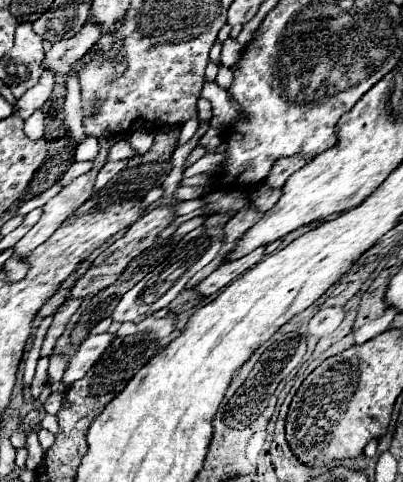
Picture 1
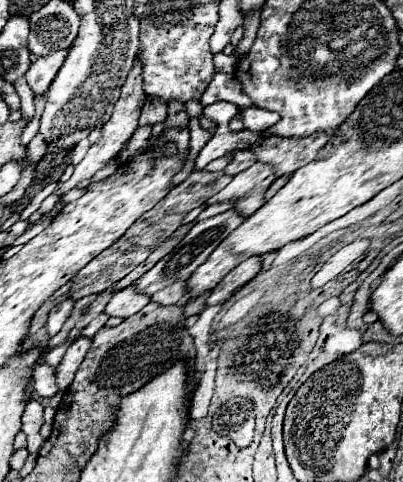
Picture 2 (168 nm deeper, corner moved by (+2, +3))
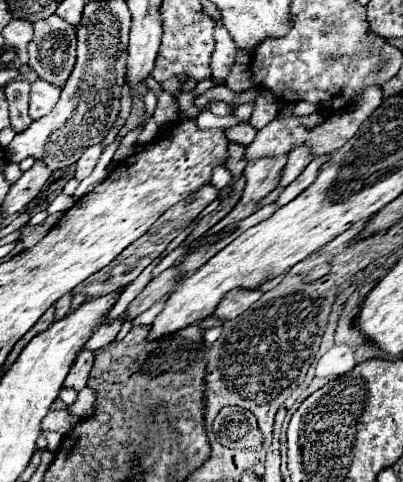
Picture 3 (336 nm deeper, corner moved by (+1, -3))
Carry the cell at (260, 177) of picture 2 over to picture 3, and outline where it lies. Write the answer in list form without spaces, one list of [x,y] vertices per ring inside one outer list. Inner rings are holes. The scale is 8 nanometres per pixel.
[[[300,146],[298,150],[288,152],[288,160],[282,168],[280,180],[276,184],[276,188],[286,188],[290,182],[294,182],[298,178],[298,174],[312,162],[312,158],[308,158],[308,146]]]

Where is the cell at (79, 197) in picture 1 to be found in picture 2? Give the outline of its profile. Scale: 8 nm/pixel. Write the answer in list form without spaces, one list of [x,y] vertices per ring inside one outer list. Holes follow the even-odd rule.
[[[137,54],[137,58],[135,58],[135,62],[133,62],[133,68],[131,68],[131,72],[129,72],[129,76],[127,76],[127,80],[125,80],[125,84],[123,84],[123,88],[121,88],[121,96],[119,96],[119,100],[117,100],[117,104],[115,104],[115,108],[113,108],[113,116],[111,116],[111,120],[101,128],[101,138],[99,138],[99,142],[95,142],[91,148],[89,148],[89,152],[85,154],[85,158],[83,158],[83,162],[81,164],[77,164],[75,166],[75,172],[73,172],[73,176],[71,176],[71,180],[67,180],[67,182],[63,182],[63,184],[59,184],[59,190],[61,190],[61,194],[63,192],[67,192],[67,190],[71,190],[71,188],[75,188],[81,180],[87,180],[87,178],[91,178],[97,170],[101,170],[109,160],[113,160],[119,152],[121,152],[121,148],[123,148],[123,144],[133,136],[133,132],[137,130],[137,122],[139,122],[139,112],[141,112],[141,106],[143,106],[143,102],[145,102],[145,92],[143,92],[143,70],[139,68],[139,54]]]

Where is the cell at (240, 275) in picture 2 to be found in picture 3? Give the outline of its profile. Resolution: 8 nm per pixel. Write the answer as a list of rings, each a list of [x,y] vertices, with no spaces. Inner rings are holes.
[[[234,288],[220,300],[220,304],[214,310],[214,316],[222,318],[222,320],[232,320],[238,314],[242,314],[244,310],[248,310],[260,296],[262,296],[262,290],[258,290],[258,288],[256,290]]]

